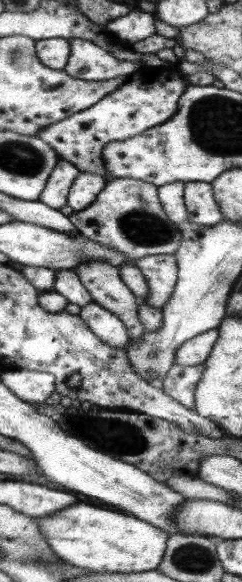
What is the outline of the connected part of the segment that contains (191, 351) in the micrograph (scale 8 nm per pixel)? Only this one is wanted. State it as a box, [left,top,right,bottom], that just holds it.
[174,328,218,366]

